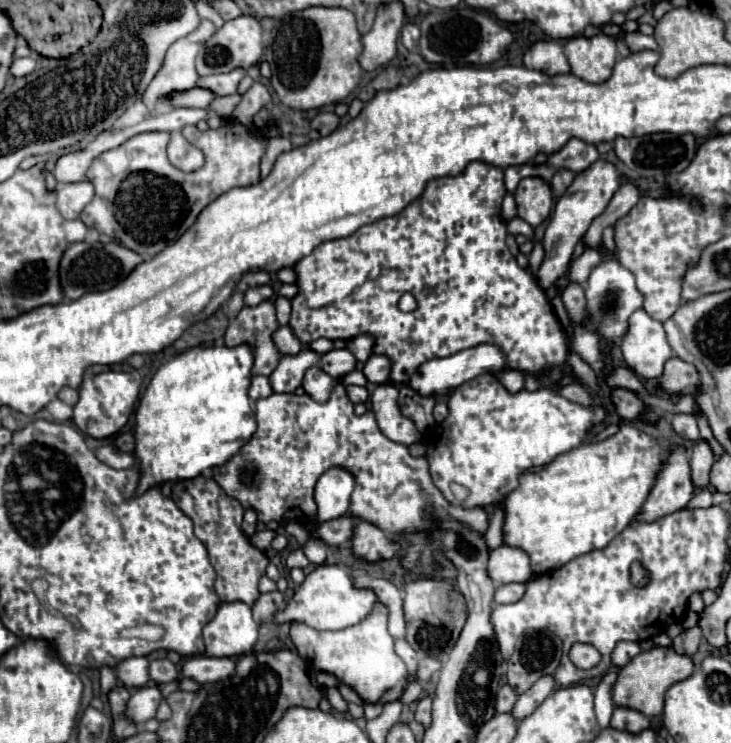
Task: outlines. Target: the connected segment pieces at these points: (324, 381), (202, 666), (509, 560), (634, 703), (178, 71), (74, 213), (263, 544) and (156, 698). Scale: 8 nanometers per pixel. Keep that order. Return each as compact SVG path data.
M316 366L308 368L306 374L304 374L304 380L302 380L302 388L316 402L326 402L332 386L334 386L334 378L330 378L328 374L324 374L324 370L320 370Z
M192 656L182 664L182 676L190 678L198 684L218 682L220 678L228 678L234 670L232 658L212 658L212 656Z
M502 544L500 548L490 552L488 560L488 576L496 584L510 584L510 582L528 582L532 578L528 554L518 548Z
M652 648L648 652L640 652L618 672L618 678L612 686L612 700L616 706L638 710L640 714L644 714L648 718L658 716L664 708L666 690L672 684L688 678L692 674L692 670L694 670L692 658L680 656L672 648Z
M202 20L194 32L180 38L168 48L162 68L158 70L154 80L148 84L142 96L148 108L154 108L156 100L172 90L188 90L196 86L198 74L194 70L194 60L196 60L200 46L214 34L214 30L216 28L212 22Z
M86 180L76 184L62 184L58 188L56 206L66 220L76 220L92 198L94 198L94 186Z
M262 530L262 532L252 534L252 536L250 536L250 542L252 542L252 546L256 546L258 550L266 550L266 548L270 546L274 534L276 534L276 532L272 532L272 530Z
M150 686L150 688L140 688L136 694L130 696L130 700L126 702L126 710L124 710L124 716L128 720L132 720L134 724L142 726L146 720L154 718L156 716L156 708L160 704L162 696L160 696L160 690L156 686Z

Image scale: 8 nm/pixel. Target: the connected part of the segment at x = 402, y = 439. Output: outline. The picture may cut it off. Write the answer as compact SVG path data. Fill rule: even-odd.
M380 384L372 394L372 412L384 436L390 440L412 446L420 440L416 426L398 410L398 388L394 384Z

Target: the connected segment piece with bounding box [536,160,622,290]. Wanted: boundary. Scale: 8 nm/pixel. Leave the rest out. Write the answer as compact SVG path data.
M598 160L590 168L578 172L572 186L568 186L568 190L558 198L552 220L550 220L546 232L544 232L544 238L542 238L542 246L544 246L546 256L544 256L544 262L542 262L540 270L536 272L536 278L538 278L540 286L544 290L554 286L556 280L562 278L570 270L574 246L586 234L590 222L606 210L612 194L618 190L620 184L622 184L620 182L620 172L610 162Z

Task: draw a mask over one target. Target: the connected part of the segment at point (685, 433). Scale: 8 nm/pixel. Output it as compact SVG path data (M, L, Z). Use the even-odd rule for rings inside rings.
M676 414L672 418L672 428L674 432L684 438L684 440L690 440L690 442L696 442L700 440L700 432L698 432L698 424L696 424L696 418L692 414Z

